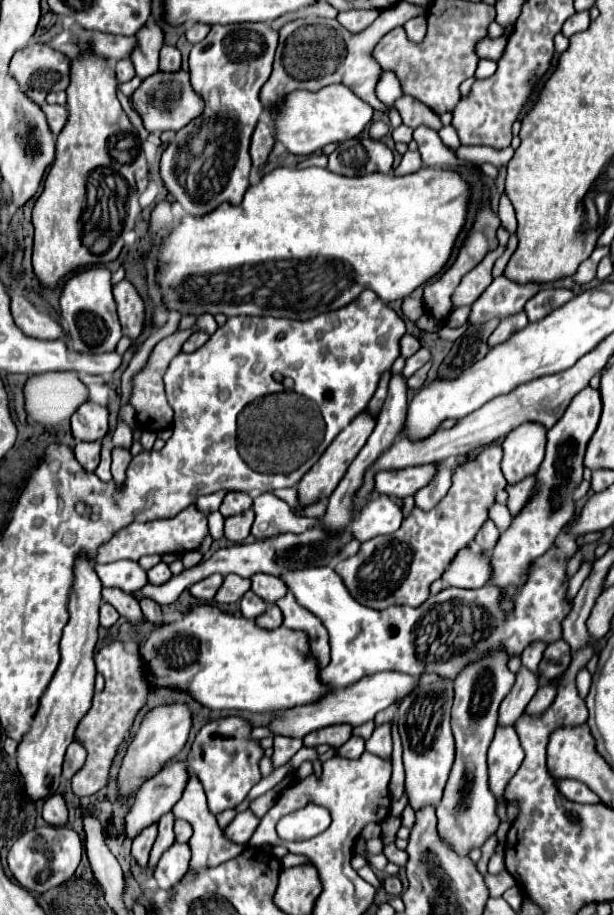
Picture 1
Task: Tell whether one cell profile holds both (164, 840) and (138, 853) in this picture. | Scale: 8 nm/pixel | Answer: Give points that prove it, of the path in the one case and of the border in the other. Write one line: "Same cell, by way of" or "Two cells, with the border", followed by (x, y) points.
Two cells, with the border (148, 866), (148, 861), (150, 858), (150, 853), (153, 844), (155, 843), (155, 840), (158, 836), (158, 823)

